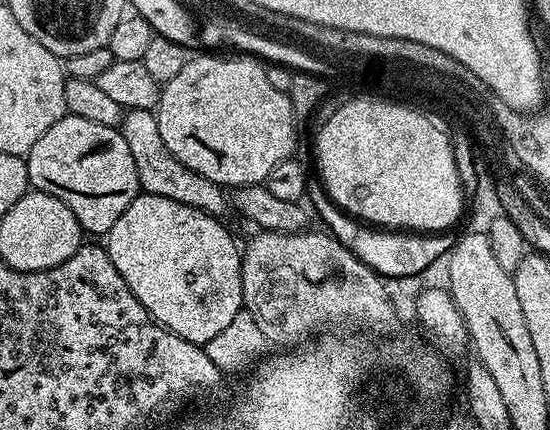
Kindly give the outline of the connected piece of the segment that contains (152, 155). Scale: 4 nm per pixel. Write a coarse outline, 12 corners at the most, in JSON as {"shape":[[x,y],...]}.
{"shape":[[150,110],[124,113],[121,133],[144,194],[206,214],[229,210],[224,187],[165,148]]}

